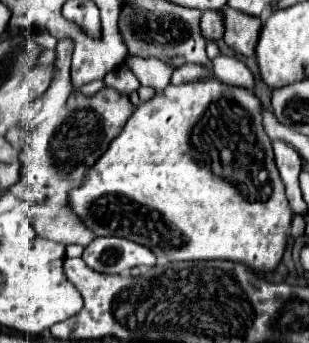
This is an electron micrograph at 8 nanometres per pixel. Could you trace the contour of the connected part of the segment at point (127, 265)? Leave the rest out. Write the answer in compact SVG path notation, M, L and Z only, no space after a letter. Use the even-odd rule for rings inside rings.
M98 237L82 253L84 263L98 273L124 273L138 265L156 265L150 249L122 239L122 237Z

